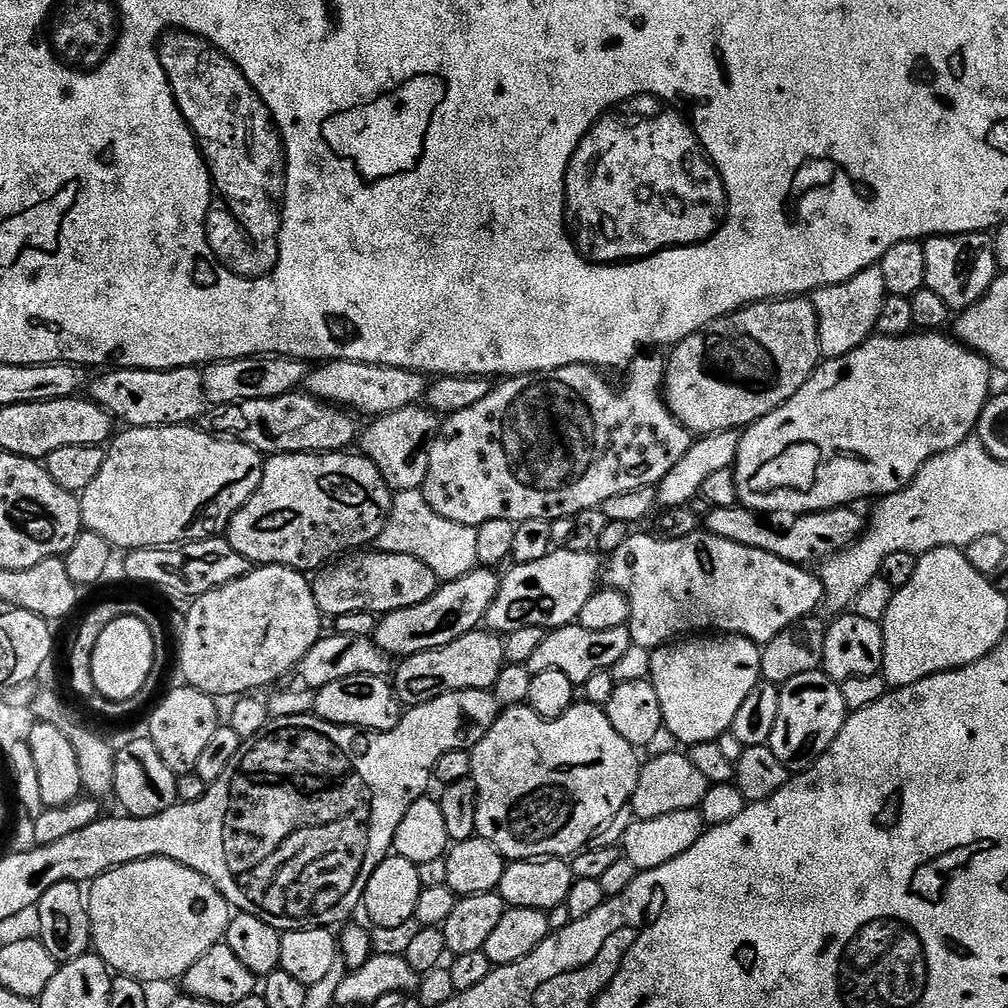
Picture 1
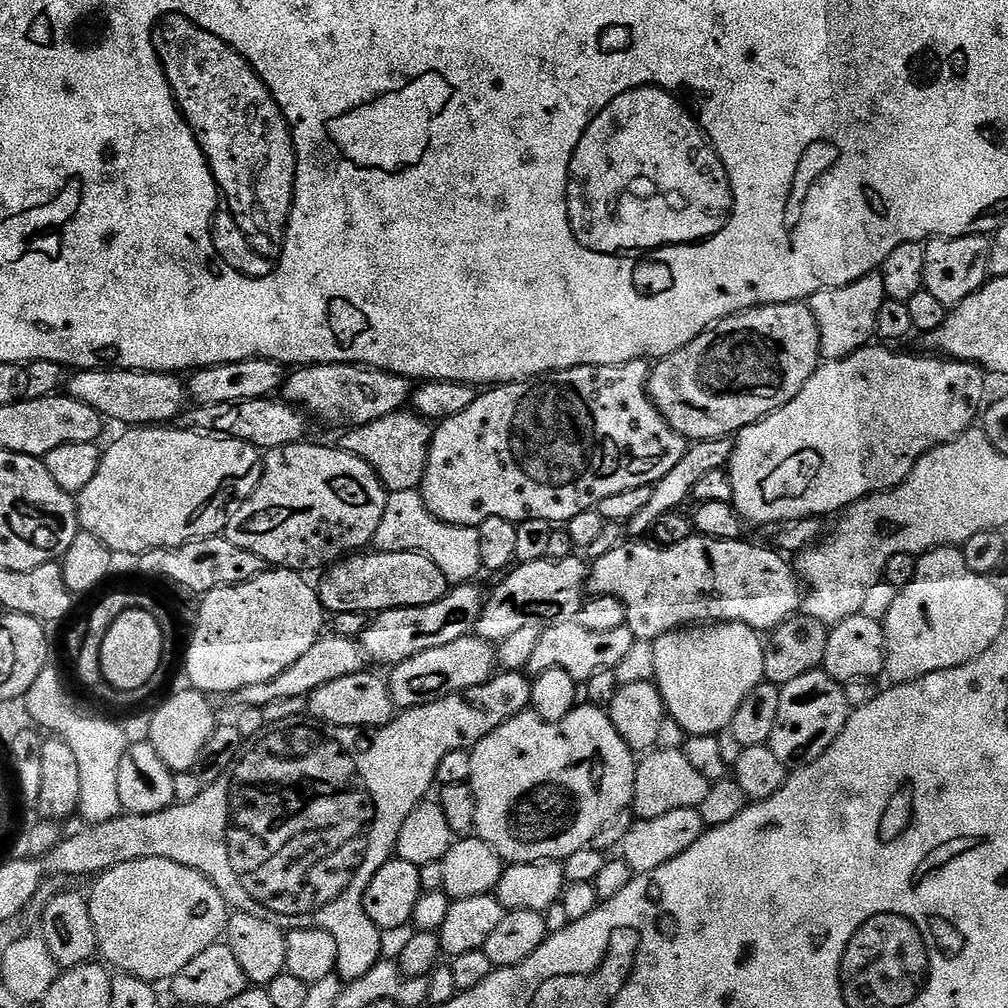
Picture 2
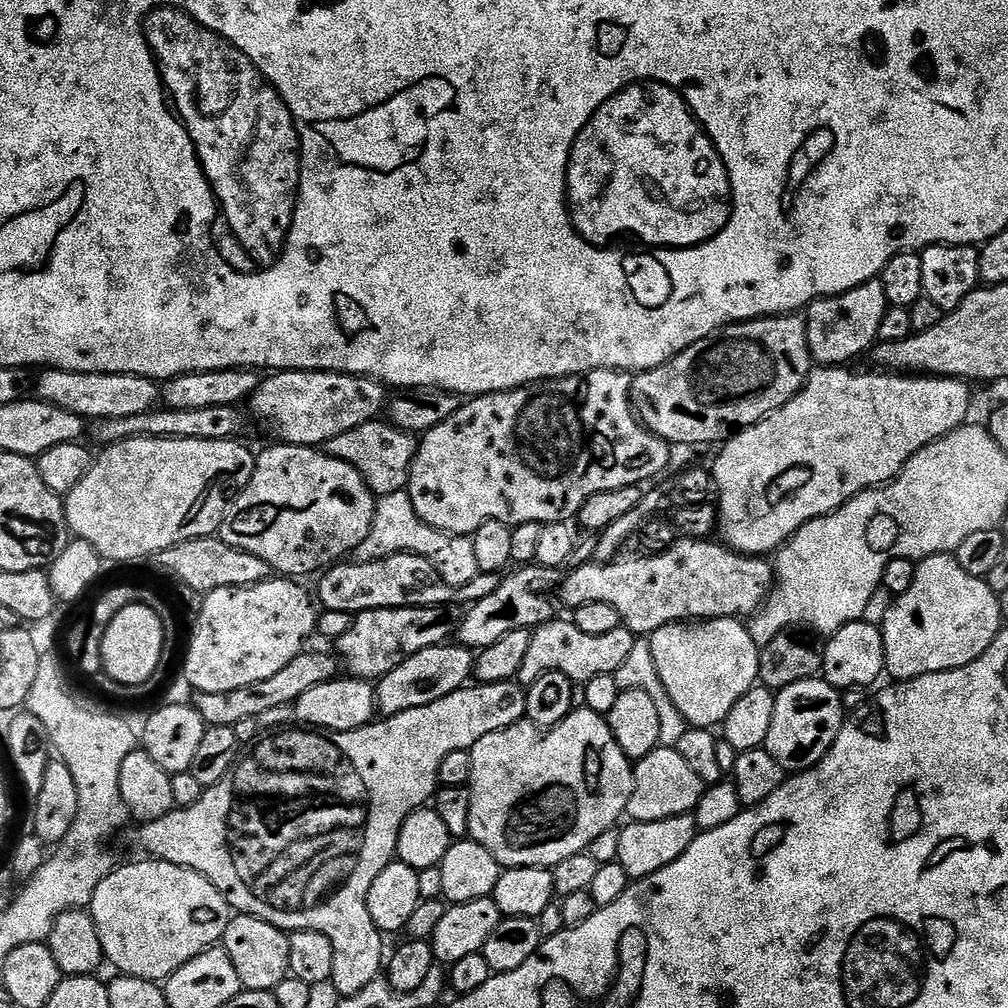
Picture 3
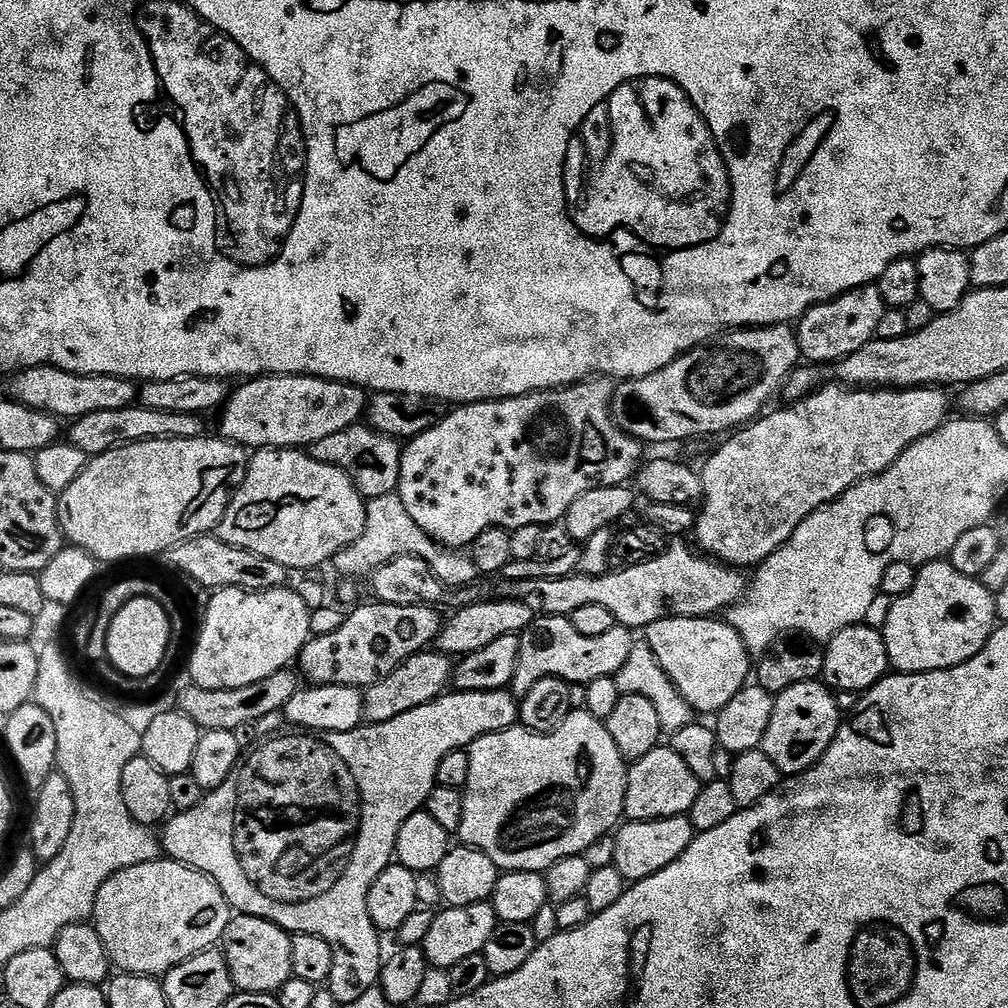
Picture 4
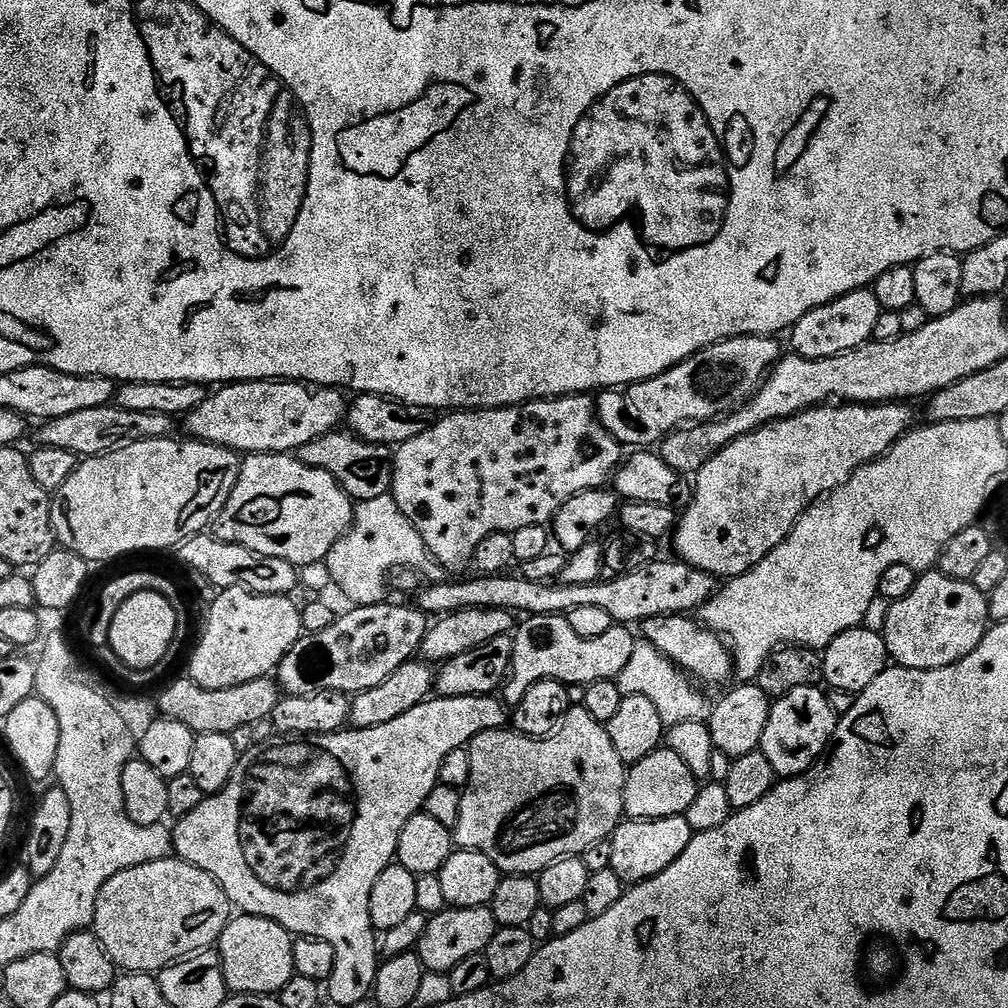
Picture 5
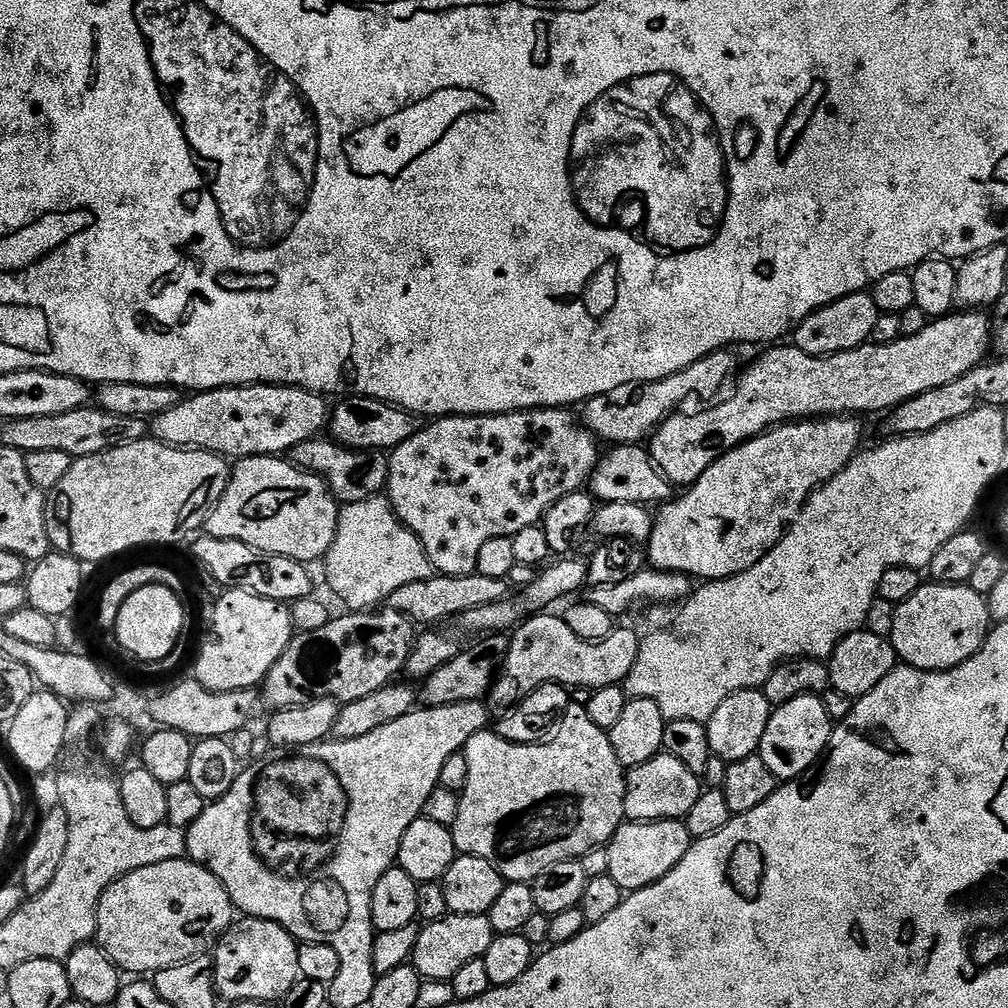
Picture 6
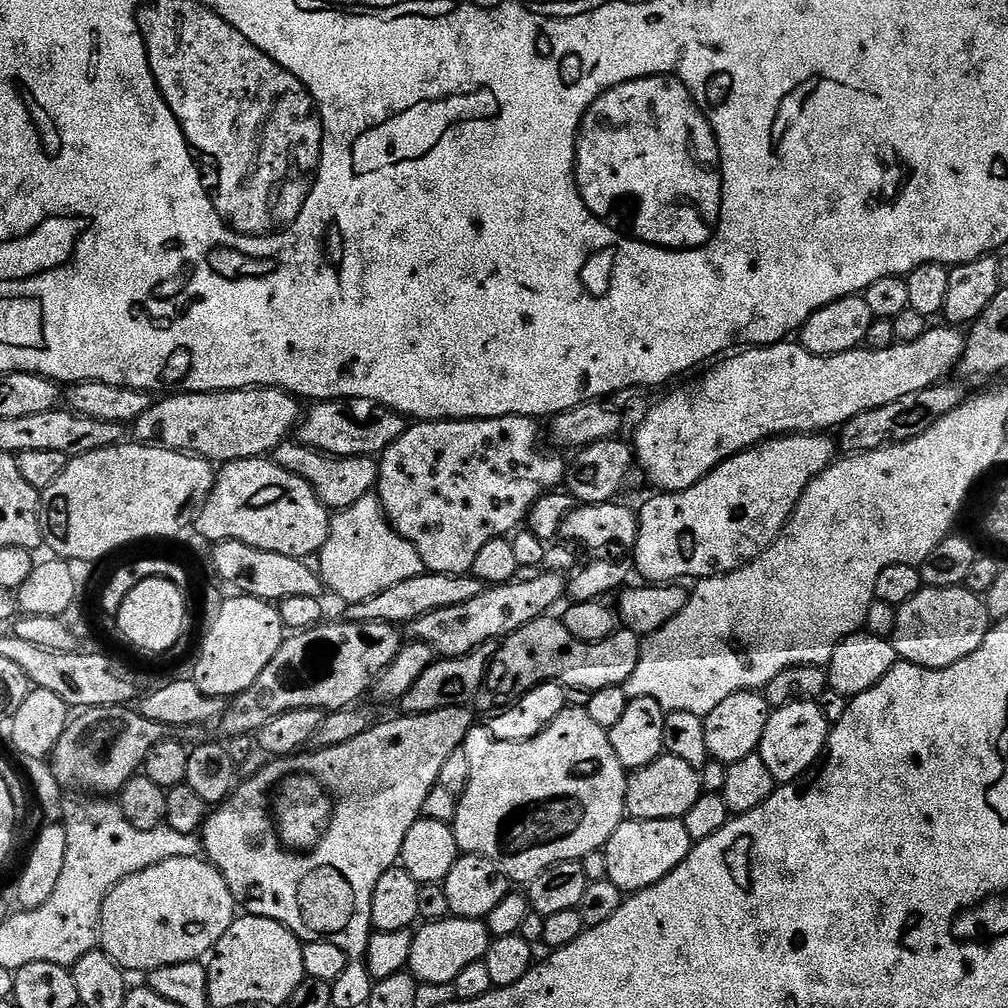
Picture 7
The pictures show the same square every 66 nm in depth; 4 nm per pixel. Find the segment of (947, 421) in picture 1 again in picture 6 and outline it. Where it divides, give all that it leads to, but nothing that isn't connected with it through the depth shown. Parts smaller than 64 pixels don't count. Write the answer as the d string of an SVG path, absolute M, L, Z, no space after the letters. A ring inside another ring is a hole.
M841 414L789 422L719 456L710 470L685 491L688 492L685 496L677 495L659 505L646 545L647 563L660 572L680 572L700 582L725 580L750 570L784 537L812 493L833 480L861 451L860 424L856 420L859 419Z

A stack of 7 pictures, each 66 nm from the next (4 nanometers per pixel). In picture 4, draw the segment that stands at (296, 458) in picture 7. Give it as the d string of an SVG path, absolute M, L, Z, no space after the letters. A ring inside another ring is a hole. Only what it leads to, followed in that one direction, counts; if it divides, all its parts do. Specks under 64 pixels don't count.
M361 422L346 430L338 430L338 434L322 438L322 442L314 442L310 445L310 454L318 462L345 472L363 494L365 501L382 498L382 494L396 492L400 487L401 441L374 430L367 423Z

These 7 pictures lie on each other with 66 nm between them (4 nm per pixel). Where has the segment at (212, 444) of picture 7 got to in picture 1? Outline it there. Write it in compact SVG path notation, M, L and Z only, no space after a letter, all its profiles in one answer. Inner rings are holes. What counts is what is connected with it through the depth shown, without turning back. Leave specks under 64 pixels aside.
M349 360L317 363L306 377L308 395L317 396L327 404L339 404L341 408L349 409L361 417L368 416L367 418L385 416L411 404L420 404L425 399L428 385L429 381L423 372Z

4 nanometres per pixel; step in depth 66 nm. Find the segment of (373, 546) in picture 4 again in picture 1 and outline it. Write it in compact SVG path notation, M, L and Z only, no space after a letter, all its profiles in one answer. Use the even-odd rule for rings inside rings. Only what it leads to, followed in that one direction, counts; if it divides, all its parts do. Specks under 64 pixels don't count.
M419 488L397 492L392 509L382 526L382 534L374 541L375 551L386 554L410 555L430 566L440 582L460 580L478 567L478 534L476 528L462 522L442 518Z

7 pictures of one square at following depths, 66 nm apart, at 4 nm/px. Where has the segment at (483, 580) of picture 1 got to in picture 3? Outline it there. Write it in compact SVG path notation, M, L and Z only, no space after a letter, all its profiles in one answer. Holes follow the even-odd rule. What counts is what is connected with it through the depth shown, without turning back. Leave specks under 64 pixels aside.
M451 607L386 608L362 612L353 619L350 630L335 641L334 648L348 668L347 675L357 680L378 682L406 658L427 648L438 648L457 631L458 616Z

